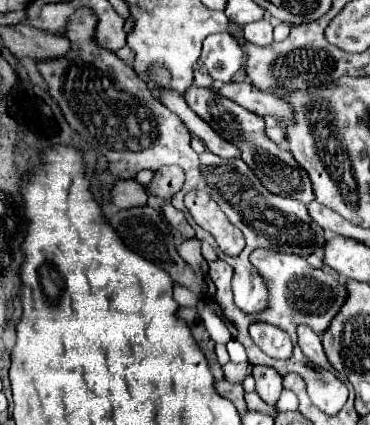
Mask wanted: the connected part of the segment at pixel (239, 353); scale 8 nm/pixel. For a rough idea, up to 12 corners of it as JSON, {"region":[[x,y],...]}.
{"region":[[236,340],[226,348],[232,362],[246,362],[246,350]]}

